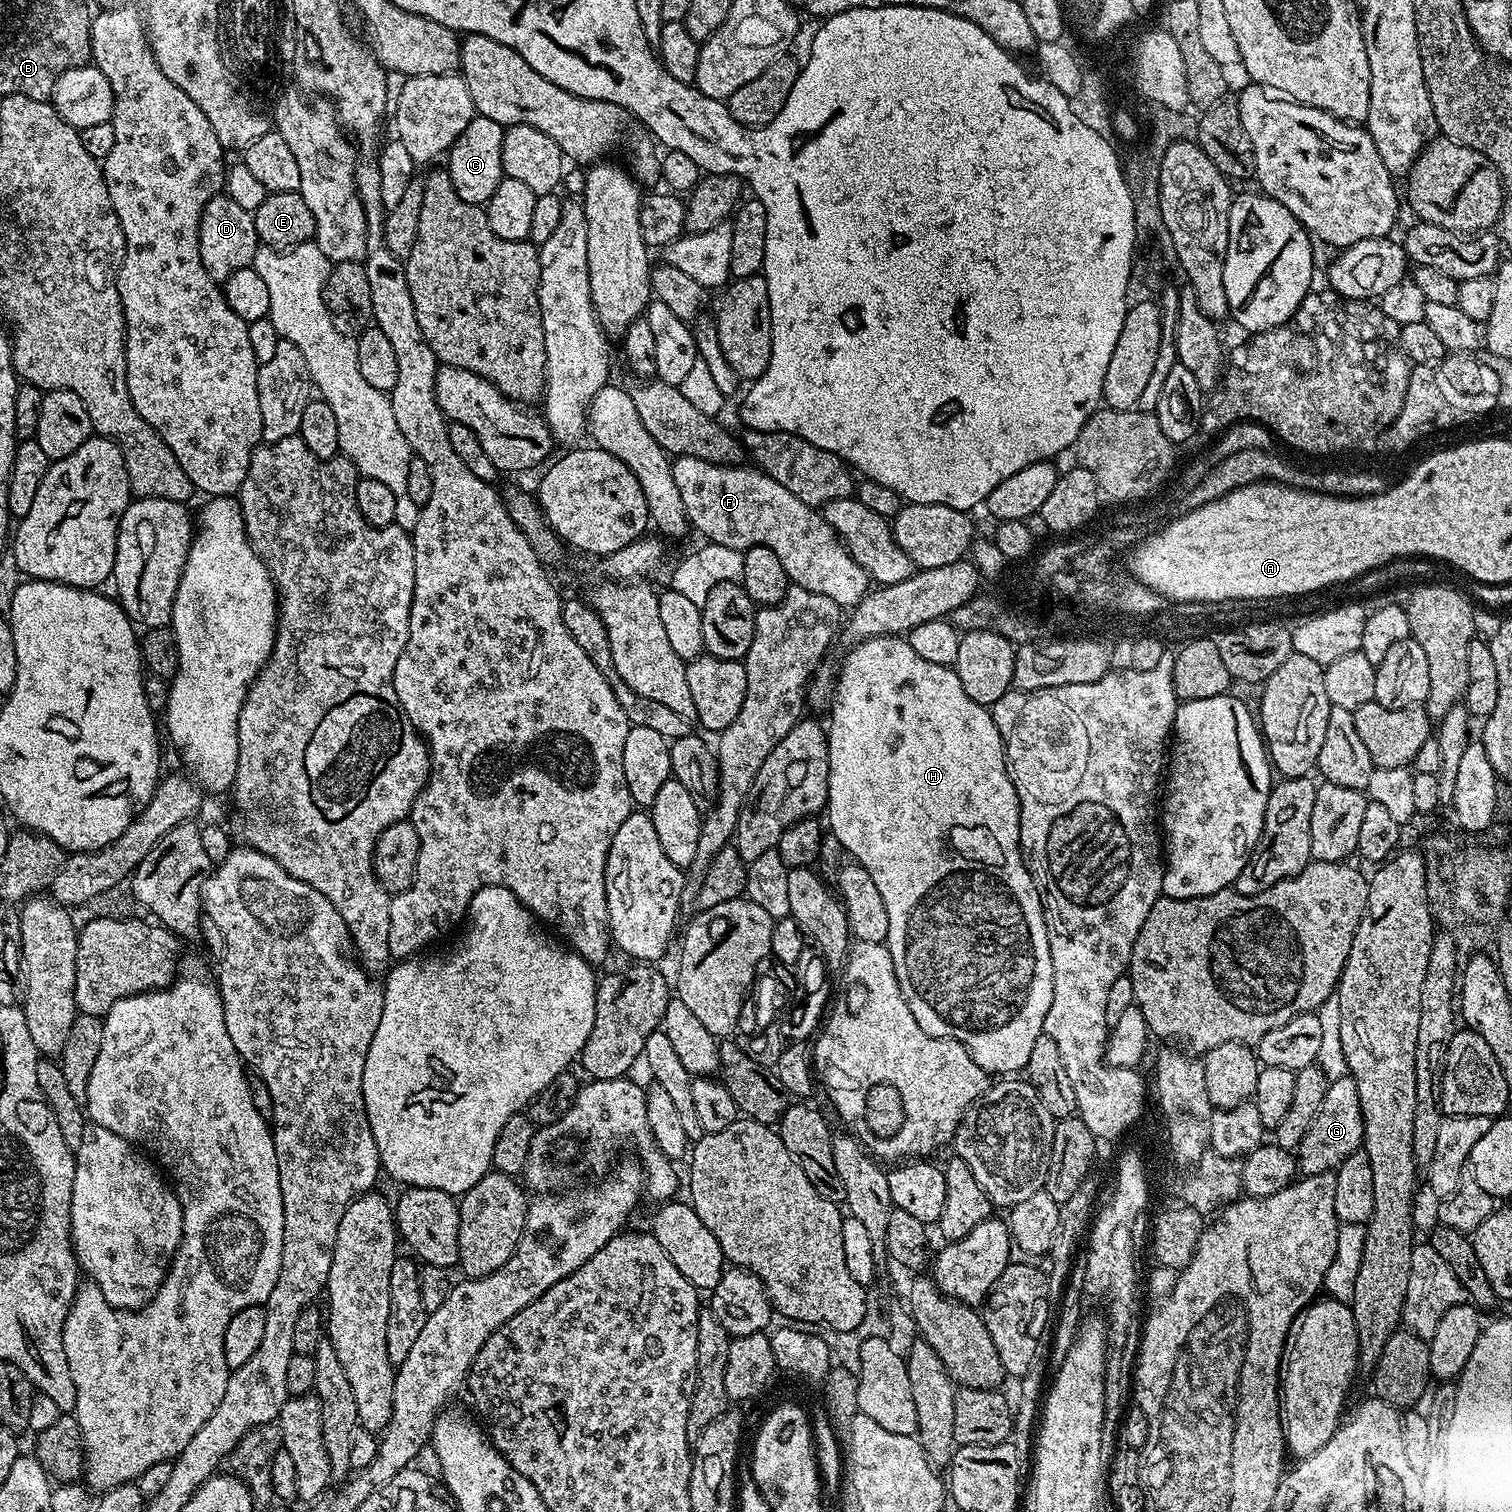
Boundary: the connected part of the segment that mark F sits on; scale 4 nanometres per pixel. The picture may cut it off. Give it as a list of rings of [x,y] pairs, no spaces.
[[[677,456],[672,460],[672,473],[674,482],[678,482],[678,494],[682,494],[682,500],[686,506],[691,527],[696,528],[705,537],[705,541],[722,547],[753,548],[754,546],[766,546],[778,554],[785,568],[789,581],[795,587],[805,588],[814,594],[826,594],[841,609],[848,610],[855,606],[863,596],[870,591],[870,577],[858,562],[849,554],[848,547],[841,542],[836,531],[824,521],[823,515],[817,509],[806,506],[782,482],[774,482],[755,466],[733,466],[730,464],[711,464],[699,461],[698,458]]]

